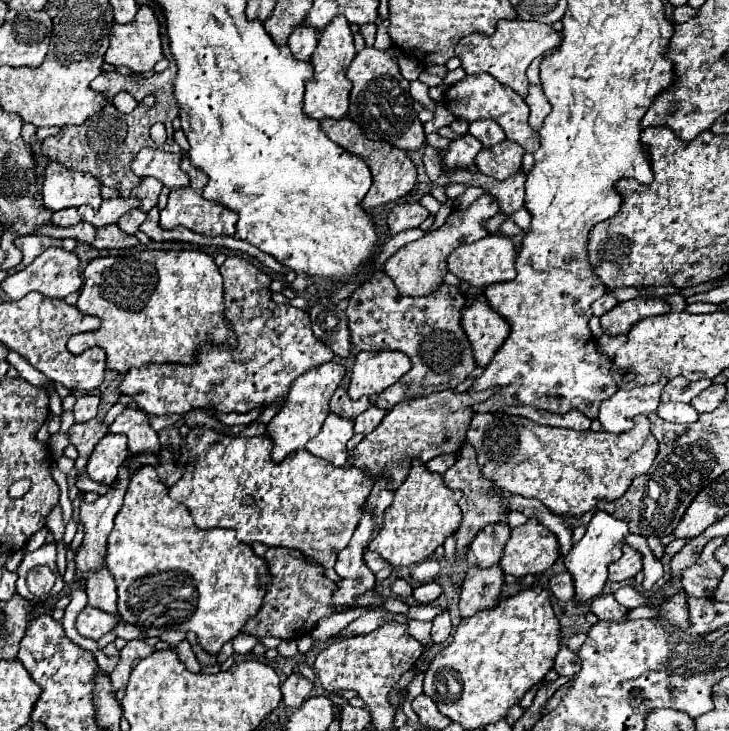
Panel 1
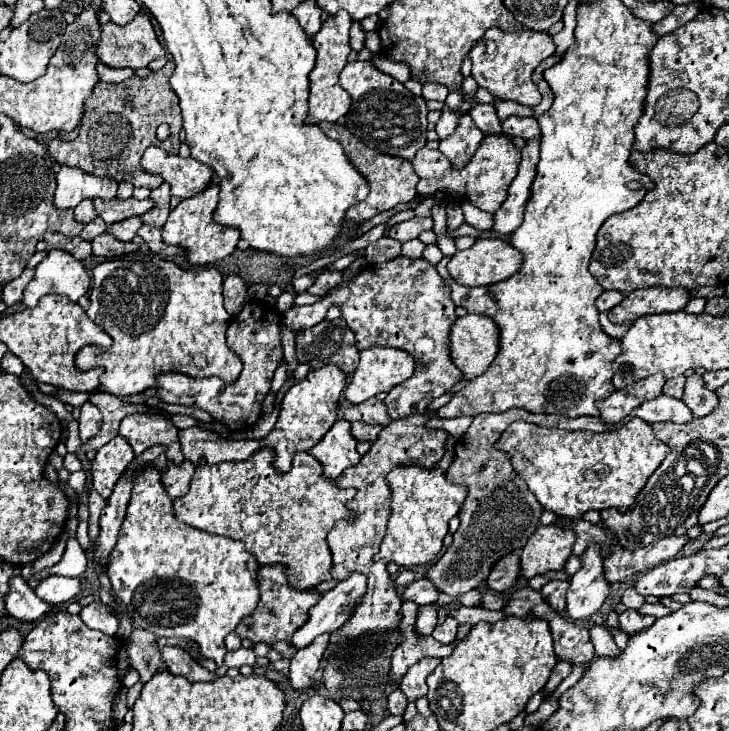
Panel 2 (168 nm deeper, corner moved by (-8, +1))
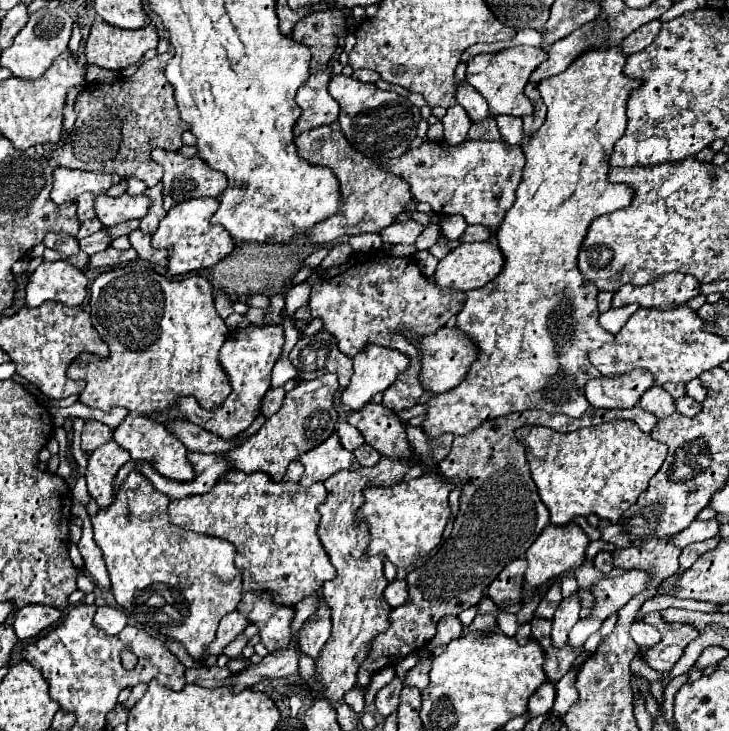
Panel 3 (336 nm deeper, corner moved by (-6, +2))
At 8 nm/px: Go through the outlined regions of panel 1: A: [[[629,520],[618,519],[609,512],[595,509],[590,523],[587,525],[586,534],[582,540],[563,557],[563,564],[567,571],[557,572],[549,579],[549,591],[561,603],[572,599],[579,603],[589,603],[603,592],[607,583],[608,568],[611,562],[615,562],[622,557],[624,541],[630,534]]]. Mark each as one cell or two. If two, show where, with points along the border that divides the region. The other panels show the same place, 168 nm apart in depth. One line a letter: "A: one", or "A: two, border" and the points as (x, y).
A: two, border (567, 570), (573, 578), (573, 598)

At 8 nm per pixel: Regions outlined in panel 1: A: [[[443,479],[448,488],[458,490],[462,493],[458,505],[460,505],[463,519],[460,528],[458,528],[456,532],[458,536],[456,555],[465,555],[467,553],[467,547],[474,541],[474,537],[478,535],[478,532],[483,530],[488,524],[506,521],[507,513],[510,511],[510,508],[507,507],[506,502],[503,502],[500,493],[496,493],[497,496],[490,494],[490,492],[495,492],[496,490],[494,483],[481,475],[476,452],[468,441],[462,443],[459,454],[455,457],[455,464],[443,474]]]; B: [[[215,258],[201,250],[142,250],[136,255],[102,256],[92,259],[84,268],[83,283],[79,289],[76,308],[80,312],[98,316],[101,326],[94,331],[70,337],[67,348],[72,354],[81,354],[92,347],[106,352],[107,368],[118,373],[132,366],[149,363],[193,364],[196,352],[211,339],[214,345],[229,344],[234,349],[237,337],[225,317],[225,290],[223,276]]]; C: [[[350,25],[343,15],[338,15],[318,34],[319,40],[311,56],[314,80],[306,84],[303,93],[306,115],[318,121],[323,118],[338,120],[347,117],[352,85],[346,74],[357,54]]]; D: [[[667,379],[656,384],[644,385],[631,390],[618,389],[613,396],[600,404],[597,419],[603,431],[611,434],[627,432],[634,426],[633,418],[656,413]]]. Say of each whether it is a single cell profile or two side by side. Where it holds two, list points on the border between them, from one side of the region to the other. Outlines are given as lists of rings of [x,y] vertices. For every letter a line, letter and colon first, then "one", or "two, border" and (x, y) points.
A: one
B: one
C: one
D: one

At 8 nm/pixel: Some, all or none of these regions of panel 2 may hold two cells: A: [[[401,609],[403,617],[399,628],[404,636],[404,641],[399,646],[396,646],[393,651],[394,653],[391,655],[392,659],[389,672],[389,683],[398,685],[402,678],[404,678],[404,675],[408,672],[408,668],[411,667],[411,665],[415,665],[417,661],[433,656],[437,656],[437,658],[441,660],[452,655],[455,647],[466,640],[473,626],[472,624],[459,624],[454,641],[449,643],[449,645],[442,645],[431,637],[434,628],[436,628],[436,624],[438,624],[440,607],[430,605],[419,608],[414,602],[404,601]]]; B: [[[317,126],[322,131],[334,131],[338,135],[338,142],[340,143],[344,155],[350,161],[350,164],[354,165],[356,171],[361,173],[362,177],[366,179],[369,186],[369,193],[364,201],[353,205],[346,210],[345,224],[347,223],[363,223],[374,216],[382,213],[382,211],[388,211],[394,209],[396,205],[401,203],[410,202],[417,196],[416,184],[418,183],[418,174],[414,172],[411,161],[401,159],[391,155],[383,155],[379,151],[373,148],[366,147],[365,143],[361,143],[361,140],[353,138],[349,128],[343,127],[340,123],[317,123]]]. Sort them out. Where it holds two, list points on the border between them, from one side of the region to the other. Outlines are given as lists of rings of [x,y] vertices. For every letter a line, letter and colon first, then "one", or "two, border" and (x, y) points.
A: two, border (419, 608), (416, 614), (414, 629), (420, 635), (430, 636)
B: one

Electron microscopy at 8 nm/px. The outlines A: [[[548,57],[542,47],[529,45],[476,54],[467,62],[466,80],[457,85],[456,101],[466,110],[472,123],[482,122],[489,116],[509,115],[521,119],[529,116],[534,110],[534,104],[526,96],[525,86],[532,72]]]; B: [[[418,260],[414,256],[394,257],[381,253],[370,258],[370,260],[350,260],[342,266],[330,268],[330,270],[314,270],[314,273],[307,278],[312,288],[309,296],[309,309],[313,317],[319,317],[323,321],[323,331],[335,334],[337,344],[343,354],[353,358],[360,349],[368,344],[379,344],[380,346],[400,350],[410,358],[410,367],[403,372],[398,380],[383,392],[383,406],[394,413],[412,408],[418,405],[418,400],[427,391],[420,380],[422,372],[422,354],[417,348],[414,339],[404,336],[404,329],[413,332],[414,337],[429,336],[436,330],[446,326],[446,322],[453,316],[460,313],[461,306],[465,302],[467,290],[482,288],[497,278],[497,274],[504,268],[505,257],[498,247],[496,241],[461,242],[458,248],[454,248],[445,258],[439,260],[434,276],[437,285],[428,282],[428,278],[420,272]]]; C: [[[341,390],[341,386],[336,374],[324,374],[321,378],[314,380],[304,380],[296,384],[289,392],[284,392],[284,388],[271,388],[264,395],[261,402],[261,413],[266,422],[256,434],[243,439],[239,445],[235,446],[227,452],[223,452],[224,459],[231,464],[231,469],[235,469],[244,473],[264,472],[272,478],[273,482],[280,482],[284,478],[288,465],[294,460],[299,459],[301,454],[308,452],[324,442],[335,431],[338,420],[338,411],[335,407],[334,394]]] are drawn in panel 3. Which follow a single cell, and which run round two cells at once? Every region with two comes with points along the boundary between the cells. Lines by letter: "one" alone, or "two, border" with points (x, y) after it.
A: two, border (465, 80), (484, 98), (491, 115)
B: two, border (437, 285), (460, 289), (465, 292)
C: two, border (286, 392), (279, 408), (267, 419)

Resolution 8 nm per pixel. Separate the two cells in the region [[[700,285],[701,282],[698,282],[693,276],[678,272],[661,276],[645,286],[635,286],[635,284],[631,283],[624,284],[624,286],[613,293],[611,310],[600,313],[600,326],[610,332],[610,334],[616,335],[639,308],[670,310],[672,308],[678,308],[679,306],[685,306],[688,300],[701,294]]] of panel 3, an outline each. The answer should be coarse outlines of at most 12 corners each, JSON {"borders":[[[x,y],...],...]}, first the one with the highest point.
{"borders":[[[678,272],[645,286],[624,284],[611,309],[630,304],[678,308],[701,294],[701,282]],[[637,304],[600,313],[600,326],[616,335],[637,310]]]}

